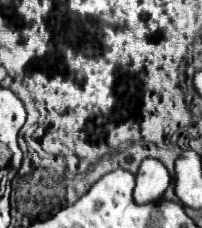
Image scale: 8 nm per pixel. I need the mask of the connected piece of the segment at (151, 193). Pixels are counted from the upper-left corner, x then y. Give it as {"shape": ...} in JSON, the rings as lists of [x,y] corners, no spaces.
{"shape":[[[145,159],[137,171],[135,203],[157,201],[171,185],[171,173],[159,159]]]}

